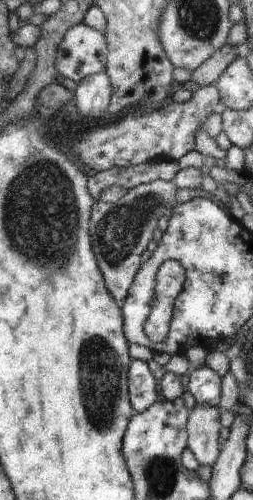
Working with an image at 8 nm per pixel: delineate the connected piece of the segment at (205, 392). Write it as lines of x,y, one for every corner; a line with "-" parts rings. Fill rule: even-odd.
207,366
190,370
187,391
192,394
198,405
216,407
220,405
221,377

